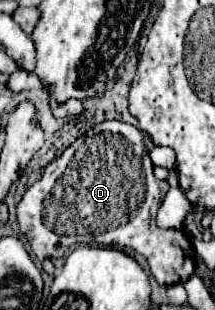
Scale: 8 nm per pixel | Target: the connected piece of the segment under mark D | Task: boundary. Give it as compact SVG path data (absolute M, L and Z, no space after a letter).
M103 121L81 135L59 157L55 157L43 171L43 177L27 187L17 205L19 231L29 241L39 261L63 257L73 245L99 245L99 247L127 247L143 255L149 263L151 275L163 287L185 283L195 273L195 249L177 229L159 229L155 225L155 211L161 201L161 189L153 177L153 163L143 143L143 133L123 121Z

